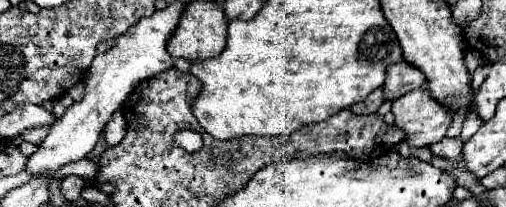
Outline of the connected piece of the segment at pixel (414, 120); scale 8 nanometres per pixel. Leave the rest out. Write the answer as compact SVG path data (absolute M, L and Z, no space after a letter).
M424 87L396 99L392 113L394 125L406 133L410 147L430 147L438 143L452 123L452 113L432 99Z

